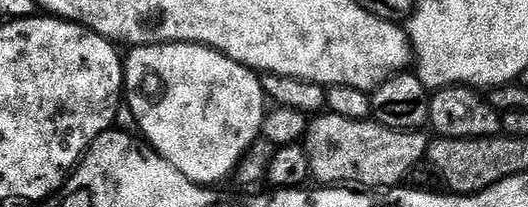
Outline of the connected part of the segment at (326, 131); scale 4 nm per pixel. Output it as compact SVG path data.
M320 113L315 116L309 122L308 125L308 133L304 136L302 142L304 148L308 151L308 156L310 157L310 169L312 170L312 179L315 182L320 182L317 184L320 185L355 185L360 189L369 189L368 187L388 187L387 189L396 189L401 186L400 183L404 178L407 177L408 174L411 173L412 170L415 169L419 163L423 164L425 162L427 153L428 153L428 144L430 142L429 136L424 136L425 132L423 130L417 129L414 131L395 131L394 129L390 129L386 125L382 125L381 123L377 123L372 119L359 119L358 121L350 121L350 117L338 117L337 115L331 113Z

